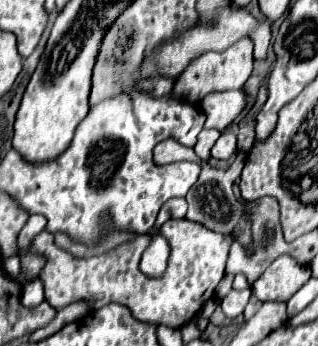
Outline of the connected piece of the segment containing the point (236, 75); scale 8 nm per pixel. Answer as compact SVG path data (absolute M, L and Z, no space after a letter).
M245 36L221 54L219 52L205 52L205 54L197 56L195 60L191 60L187 64L187 68L181 72L181 76L177 78L171 96L175 100L187 100L191 104L197 104L199 100L203 100L205 94L209 94L213 90L241 88L245 84L245 80L249 78L251 70L253 70L253 40L249 36Z

